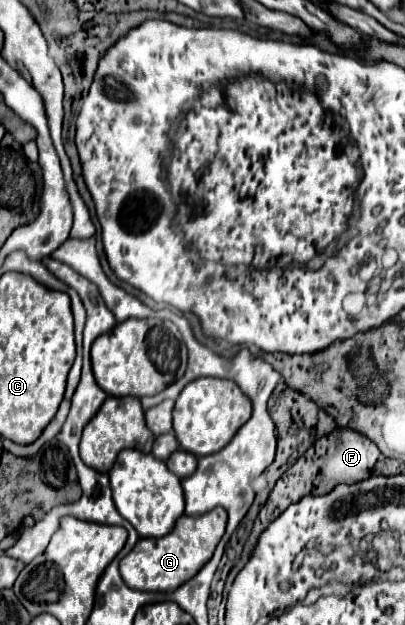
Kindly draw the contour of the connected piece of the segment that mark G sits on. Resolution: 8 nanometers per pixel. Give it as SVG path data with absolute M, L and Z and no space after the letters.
M217 506L201 516L181 516L171 534L163 538L139 538L135 548L121 560L119 570L125 584L145 592L173 592L177 586L193 578L201 566L213 556L217 542L225 534L227 512Z

